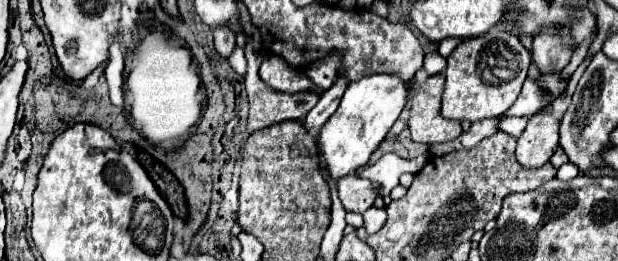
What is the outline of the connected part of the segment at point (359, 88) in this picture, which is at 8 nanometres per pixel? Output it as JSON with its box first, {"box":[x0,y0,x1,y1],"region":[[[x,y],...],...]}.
{"box":[317,75,409,181],"region":[[[371,75],[347,85],[339,109],[329,117],[317,135],[317,149],[321,153],[321,167],[337,181],[351,171],[361,169],[371,153],[389,133],[399,113],[407,107],[409,87],[395,75]]]}

